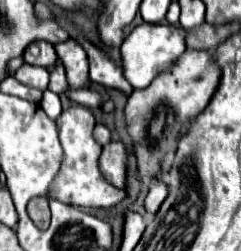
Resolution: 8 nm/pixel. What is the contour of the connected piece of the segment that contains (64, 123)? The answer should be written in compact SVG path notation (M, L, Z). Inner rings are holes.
M72 104L68 110L64 110L56 118L56 126L58 126L60 142L64 148L64 166L62 166L60 174L56 176L56 182L52 184L50 194L54 198L60 198L62 202L68 202L72 206L84 206L84 208L112 208L112 206L120 204L126 198L126 190L114 188L104 178L104 174L100 172L100 166L98 166L102 146L94 140L94 134L92 134L94 126L96 126L94 114L80 104Z

